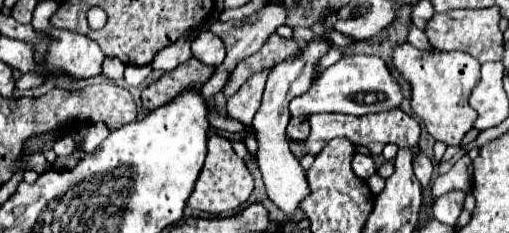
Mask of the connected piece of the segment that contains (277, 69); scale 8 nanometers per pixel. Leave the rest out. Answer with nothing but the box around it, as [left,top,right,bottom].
[252,36,332,214]

